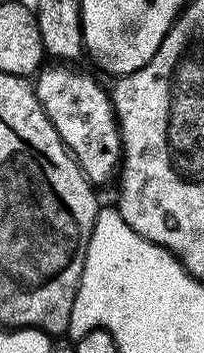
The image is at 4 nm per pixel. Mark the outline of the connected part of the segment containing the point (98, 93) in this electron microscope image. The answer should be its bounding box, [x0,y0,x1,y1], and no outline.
[33,62,123,186]

